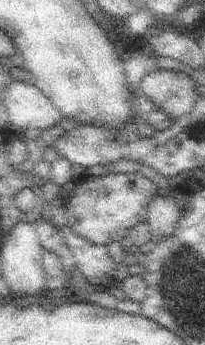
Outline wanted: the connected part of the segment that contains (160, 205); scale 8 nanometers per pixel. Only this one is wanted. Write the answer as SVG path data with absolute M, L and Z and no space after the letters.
M158 195L148 209L147 223L151 231L151 239L158 243L172 237L178 229L178 222L184 216L180 215L178 207L168 197Z

